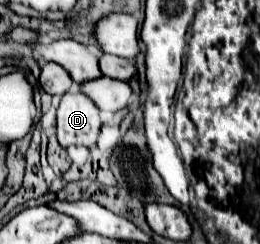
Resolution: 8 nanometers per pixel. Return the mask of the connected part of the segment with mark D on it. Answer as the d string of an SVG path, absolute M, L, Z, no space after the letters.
M65 93L57 107L57 139L61 147L97 143L99 109L83 93Z

